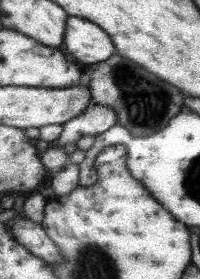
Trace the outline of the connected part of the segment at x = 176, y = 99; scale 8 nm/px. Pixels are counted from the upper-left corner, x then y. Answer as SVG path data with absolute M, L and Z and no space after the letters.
M112 55L112 59L108 58L106 62L94 64L83 70L93 105L110 107L116 113L118 124L122 127L132 127L136 136L154 135L154 127L162 131L170 123L170 119L182 109L184 95L176 87L160 81L144 67L120 55Z

